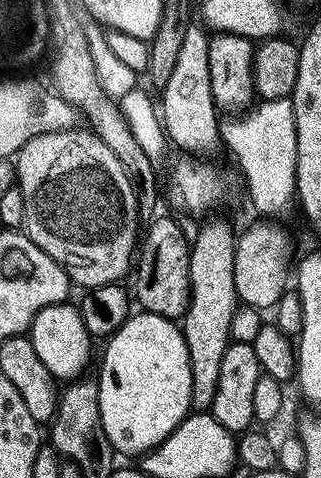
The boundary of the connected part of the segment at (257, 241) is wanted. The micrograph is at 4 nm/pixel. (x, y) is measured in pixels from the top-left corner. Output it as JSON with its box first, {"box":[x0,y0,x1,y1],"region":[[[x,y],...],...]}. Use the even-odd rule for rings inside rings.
{"box":[234,221,290,311],"region":[[[258,221],[236,239],[234,285],[238,300],[247,307],[268,311],[285,295],[286,277],[290,263],[290,241],[287,235],[270,221]]]}

